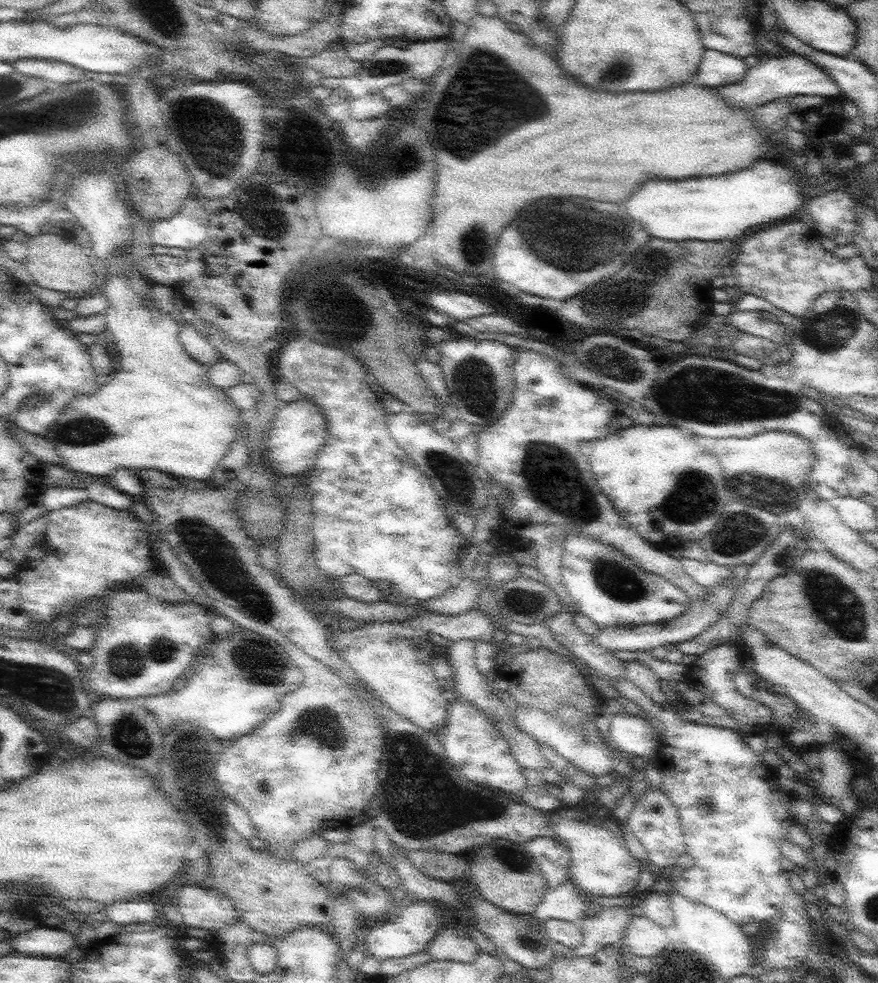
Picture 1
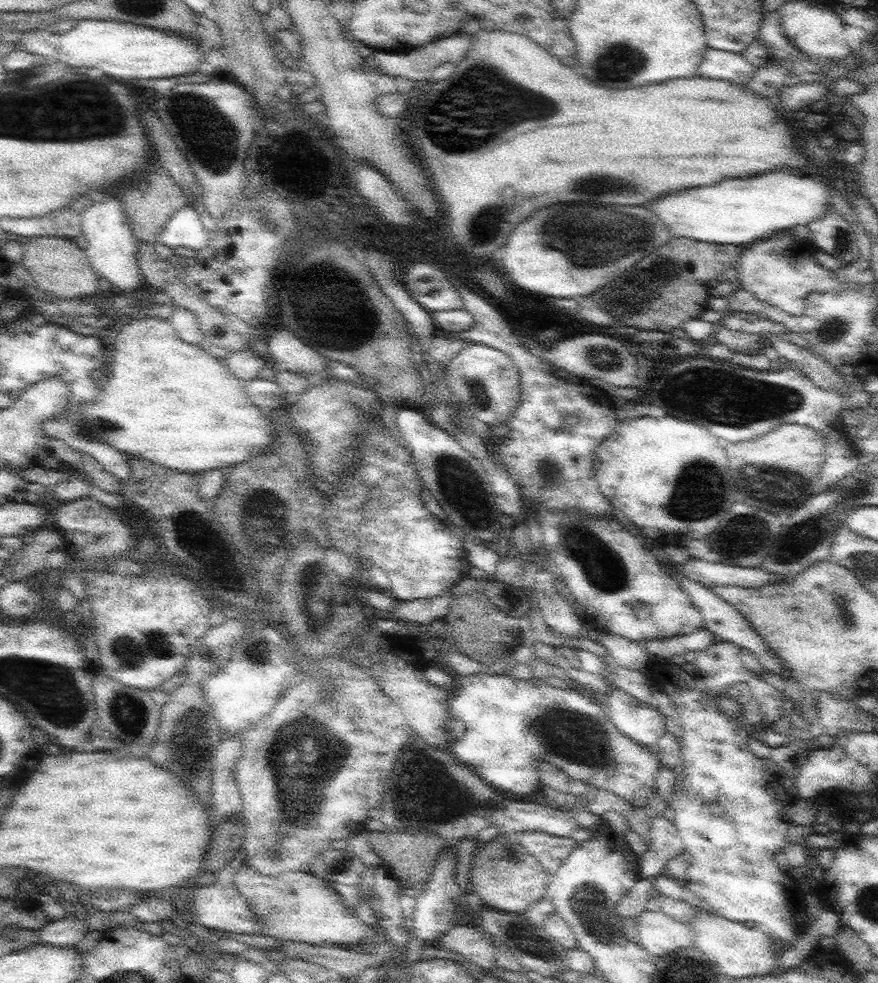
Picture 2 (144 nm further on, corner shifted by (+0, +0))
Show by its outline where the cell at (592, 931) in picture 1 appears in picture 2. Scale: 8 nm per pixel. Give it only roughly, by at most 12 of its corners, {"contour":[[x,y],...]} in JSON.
{"contour":[[637,880],[615,908],[619,920],[637,920],[653,898],[651,880]]}

